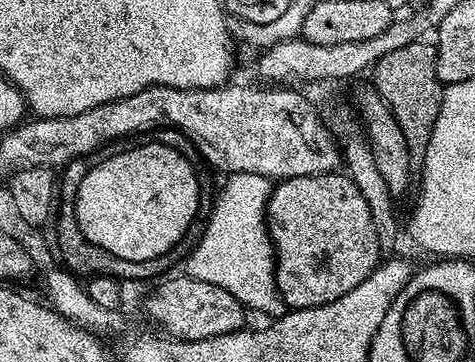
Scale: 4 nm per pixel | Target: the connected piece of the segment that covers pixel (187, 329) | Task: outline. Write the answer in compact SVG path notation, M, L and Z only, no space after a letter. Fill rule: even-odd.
M188 277L171 278L158 282L158 287L150 295L148 292L143 303L143 307L161 322L166 336L174 339L206 339L242 330L243 305L227 289ZM165 281L166 283L163 283Z

